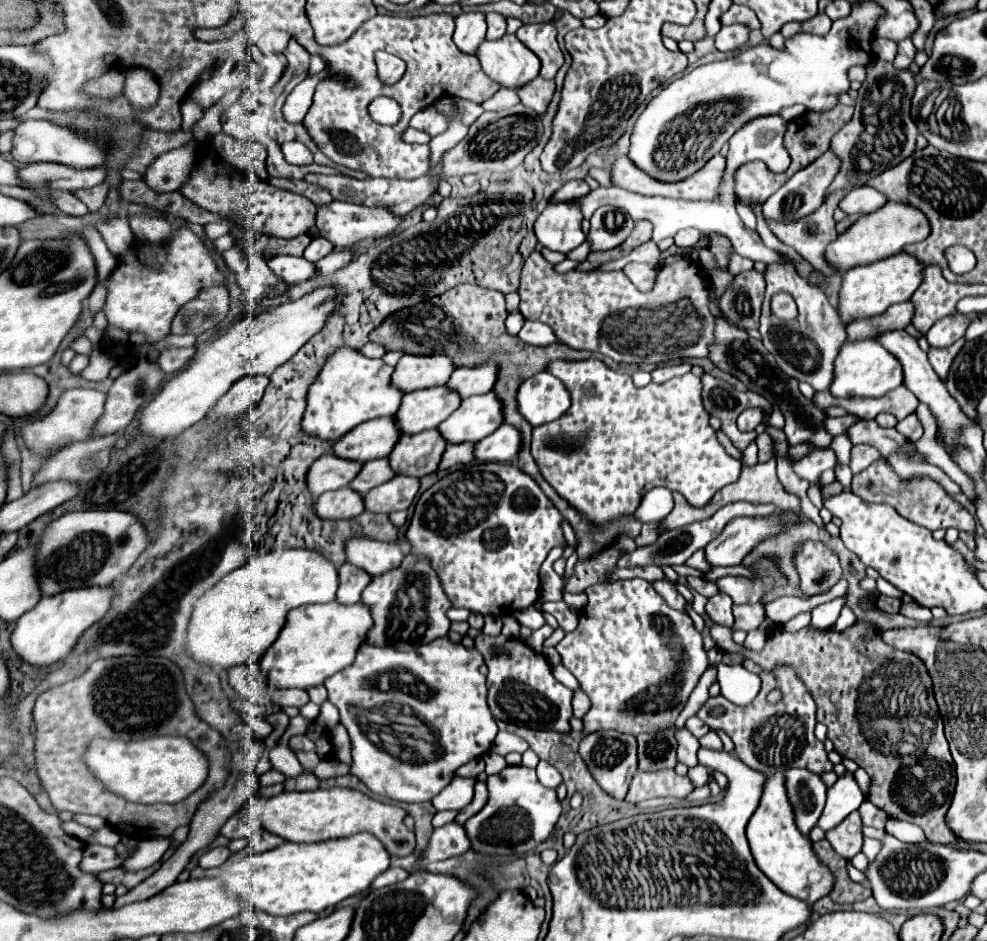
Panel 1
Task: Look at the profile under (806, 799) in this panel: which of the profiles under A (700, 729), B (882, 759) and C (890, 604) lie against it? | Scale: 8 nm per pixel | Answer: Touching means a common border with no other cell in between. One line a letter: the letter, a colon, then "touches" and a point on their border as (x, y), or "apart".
A: apart
B: apart
C: apart

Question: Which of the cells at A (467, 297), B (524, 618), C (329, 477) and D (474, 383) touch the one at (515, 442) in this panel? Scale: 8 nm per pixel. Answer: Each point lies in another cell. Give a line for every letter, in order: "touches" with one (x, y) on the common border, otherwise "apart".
A: touches (522, 438)
B: apart
C: apart
D: apart

